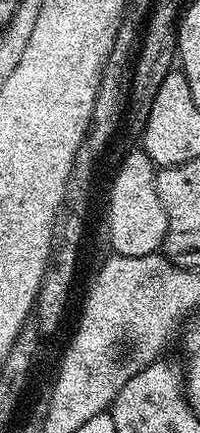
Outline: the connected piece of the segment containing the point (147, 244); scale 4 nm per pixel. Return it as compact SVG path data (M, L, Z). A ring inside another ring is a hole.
M132 152L120 164L116 177L112 180L112 189L108 192L108 240L112 243L111 251L118 256L150 256L159 253L164 247L164 239L168 233L166 210L158 198L156 174L158 168L143 152Z

